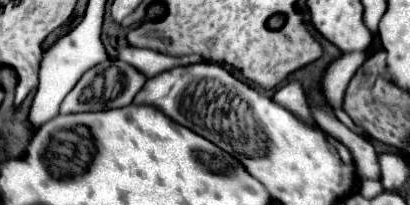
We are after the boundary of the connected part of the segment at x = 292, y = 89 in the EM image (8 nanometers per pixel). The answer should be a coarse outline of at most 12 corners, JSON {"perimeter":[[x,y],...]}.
{"perimeter":[[288,82],[274,94],[274,102],[316,126],[298,82]]}

